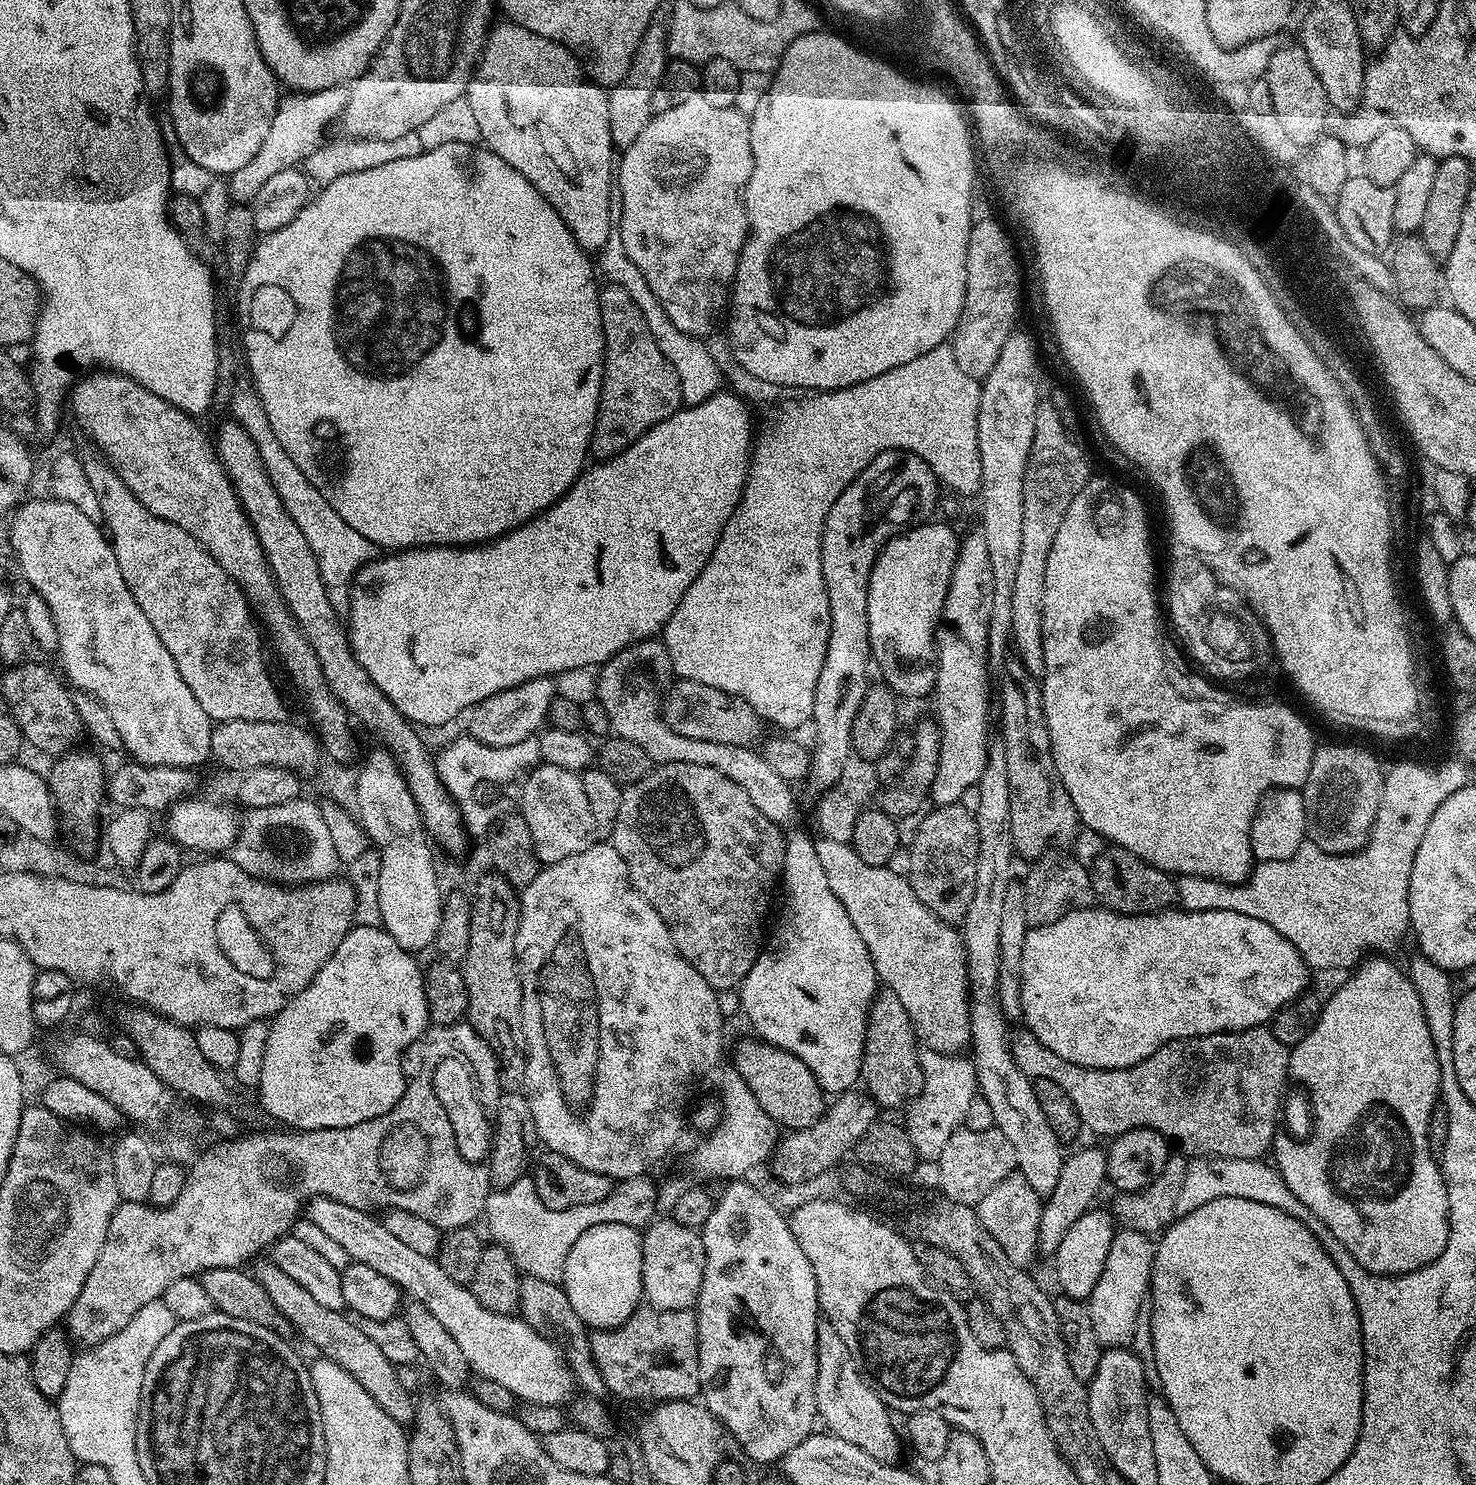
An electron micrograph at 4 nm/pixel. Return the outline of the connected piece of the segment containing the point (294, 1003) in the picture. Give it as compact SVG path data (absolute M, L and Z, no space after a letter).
M353 926L342 938L338 950L334 950L332 957L318 970L318 974L278 1015L271 1017L268 1029L270 1038L266 1038L266 1058L262 1062L262 1078L258 1085L260 1092L259 1107L269 1112L276 1120L281 1120L281 1125L292 1130L313 1132L314 1130L330 1130L331 1128L345 1128L346 1126L358 1126L362 1122L370 1122L390 1110L402 1098L406 1087L406 1075L404 1076L404 1051L425 1035L429 1027L428 1003L426 1002L426 990L424 989L424 972L416 965L417 957L408 952L389 932L383 927L371 928L370 926Z

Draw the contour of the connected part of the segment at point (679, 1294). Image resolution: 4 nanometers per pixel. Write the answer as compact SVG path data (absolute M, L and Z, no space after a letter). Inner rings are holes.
M660 1218L648 1225L643 1237L642 1286L644 1287L644 1300L659 1312L692 1308L699 1300L702 1290L703 1235L697 1229L682 1226L671 1218Z

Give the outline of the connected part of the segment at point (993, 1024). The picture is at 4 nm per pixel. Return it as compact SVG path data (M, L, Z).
M996 738L988 745L988 761L982 770L982 778L976 783L979 789L979 807L974 813L978 826L978 858L974 866L974 894L970 898L970 906L962 921L964 949L968 955L968 986L970 1003L968 1017L970 1018L970 1059L976 1068L976 1082L979 1095L986 1098L986 1103L994 1113L996 1129L1006 1134L1010 1146L1014 1146L1014 1158L1018 1174L1030 1182L1030 1186L1041 1198L1047 1198L1057 1185L1058 1176L1062 1171L1066 1157L1062 1142L1050 1130L1050 1122L1046 1122L1046 1114L1042 1114L1042 1106L1038 1106L1038 1094L1034 1081L1018 1070L1018 1062L1012 1057L1009 1021L1005 1020L1000 1002L996 998L998 986L998 970L1000 969L1000 951L998 950L998 933L1002 923L1002 913L1006 902L1006 890L1014 882L1012 876L1012 860L1014 861L1014 838L1010 834L1010 781L1006 775L1006 750L1003 740Z

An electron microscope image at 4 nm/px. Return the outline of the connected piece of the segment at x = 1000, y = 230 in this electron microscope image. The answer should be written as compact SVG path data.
M996 218L977 219L970 230L970 242L966 246L966 298L964 309L955 332L950 337L950 347L958 366L975 380L983 381L994 370L998 353L1006 338L1017 327L1016 315L1020 312L1020 268L1016 265L1016 252L1008 232Z

